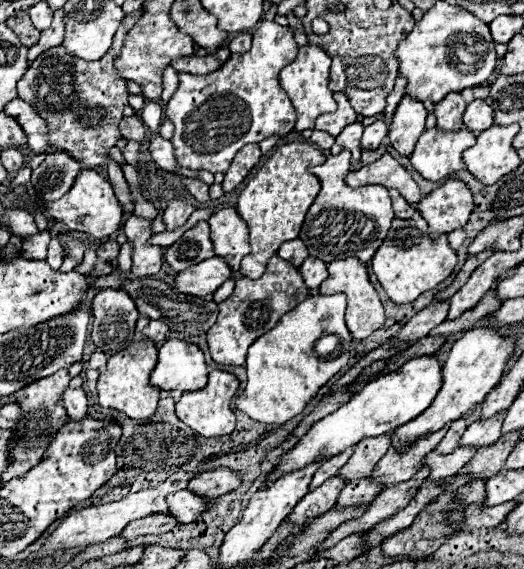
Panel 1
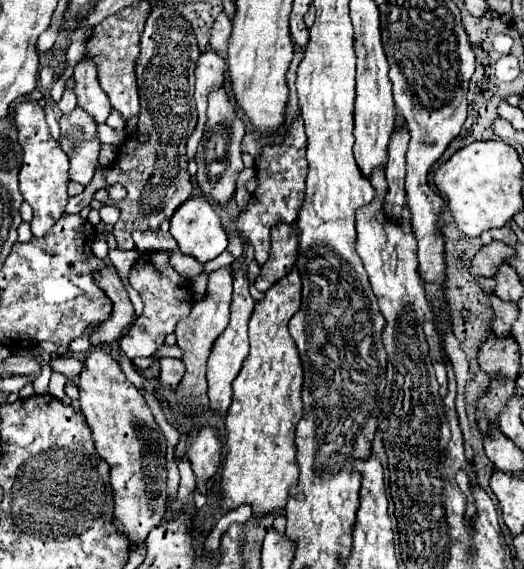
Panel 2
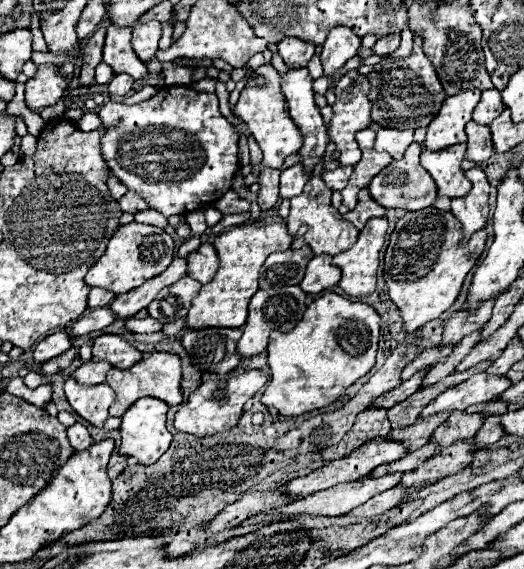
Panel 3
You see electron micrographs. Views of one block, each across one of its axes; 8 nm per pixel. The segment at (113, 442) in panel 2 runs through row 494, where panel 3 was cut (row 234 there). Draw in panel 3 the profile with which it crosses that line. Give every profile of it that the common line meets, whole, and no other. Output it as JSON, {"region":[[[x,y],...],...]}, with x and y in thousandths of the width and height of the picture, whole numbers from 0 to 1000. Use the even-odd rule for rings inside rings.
{"region":[[[248,390],[248,394],[229,397],[218,408],[218,415],[206,425],[202,443],[168,475],[160,492],[168,503],[206,506],[218,517],[240,517],[271,503],[279,492],[302,485],[309,475],[324,467],[328,457],[332,457],[332,422],[309,401]]]}

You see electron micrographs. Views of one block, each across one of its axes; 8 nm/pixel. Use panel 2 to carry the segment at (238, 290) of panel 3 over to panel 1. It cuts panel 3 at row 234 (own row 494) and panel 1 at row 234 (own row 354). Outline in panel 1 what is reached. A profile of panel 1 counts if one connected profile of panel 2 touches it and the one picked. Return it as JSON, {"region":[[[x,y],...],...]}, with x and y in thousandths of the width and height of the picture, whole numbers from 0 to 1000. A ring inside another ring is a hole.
{"region":[[[557,250],[523,267],[523,274],[496,295],[496,302],[469,323],[454,348],[454,380],[473,397],[473,425],[481,443],[462,453],[458,482],[469,489],[496,489],[504,482],[508,460],[531,443],[534,429],[565,422],[580,390],[588,366],[611,337],[611,320],[588,302],[588,292],[615,288],[622,274],[584,250]]]}

